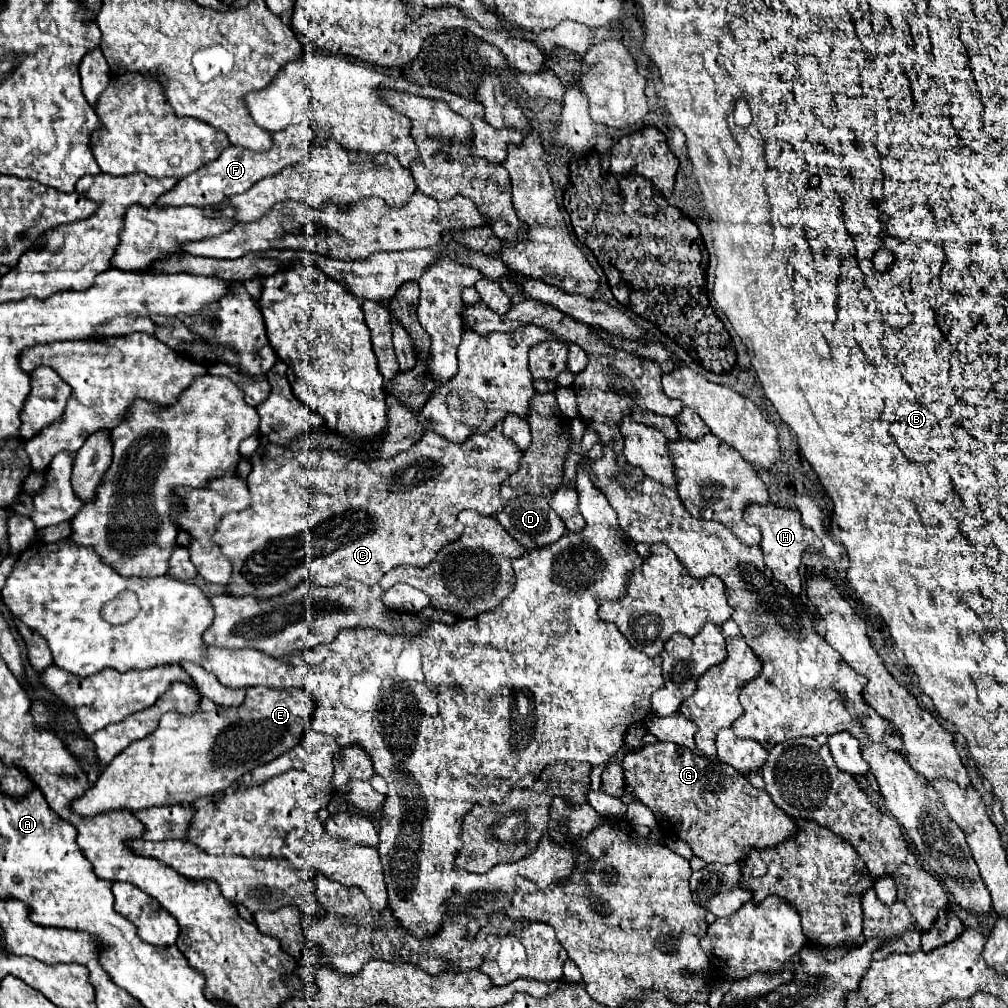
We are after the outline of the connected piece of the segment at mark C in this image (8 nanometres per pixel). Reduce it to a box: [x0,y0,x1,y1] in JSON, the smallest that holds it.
[213,425,521,601]

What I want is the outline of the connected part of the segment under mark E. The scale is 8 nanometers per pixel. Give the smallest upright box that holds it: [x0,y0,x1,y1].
[71,687,313,817]

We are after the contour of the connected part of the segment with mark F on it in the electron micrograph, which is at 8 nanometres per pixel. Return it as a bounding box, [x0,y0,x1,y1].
[157,125,315,207]

